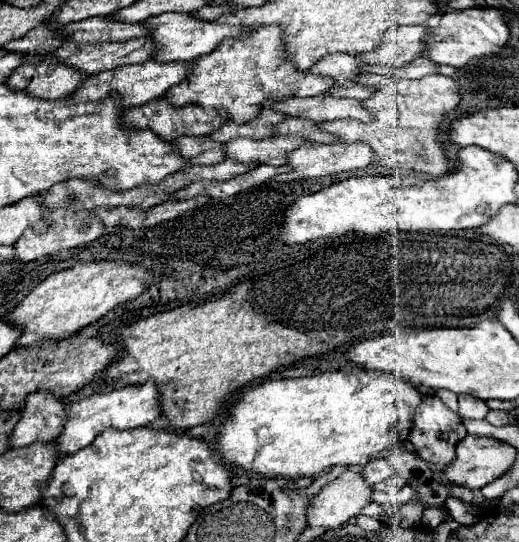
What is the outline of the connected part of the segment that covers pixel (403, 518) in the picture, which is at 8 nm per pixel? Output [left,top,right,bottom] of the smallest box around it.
[398,502,424,526]

